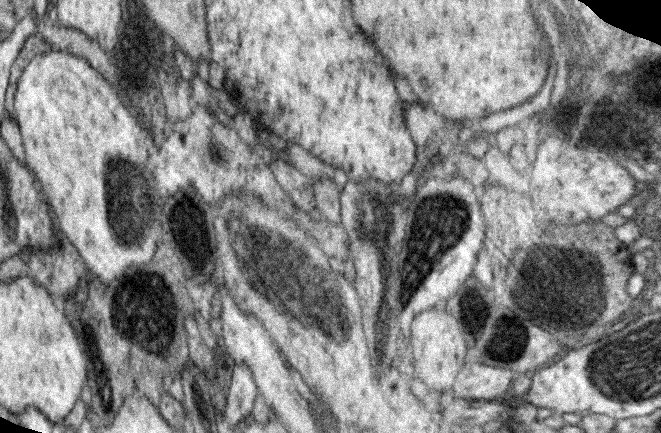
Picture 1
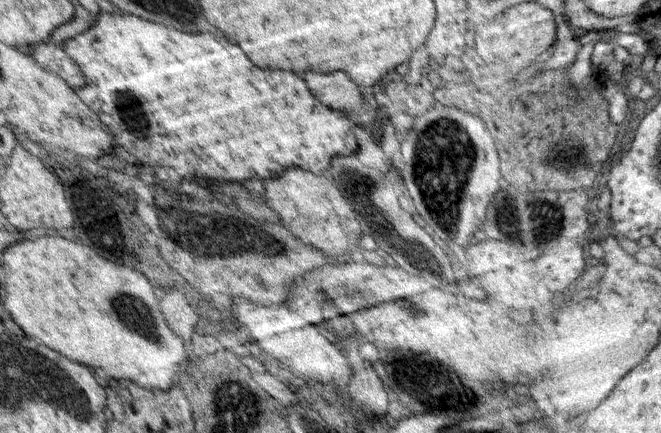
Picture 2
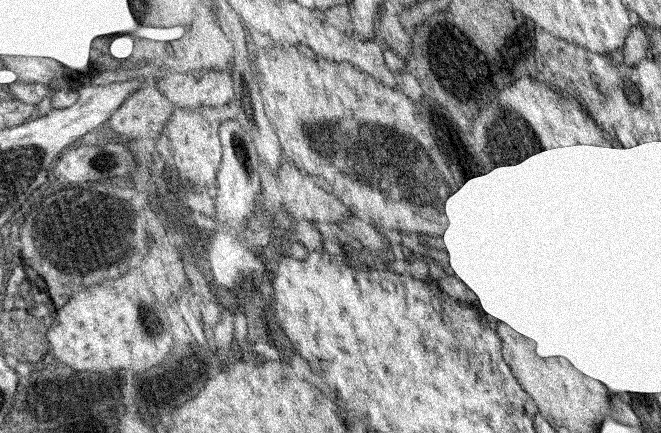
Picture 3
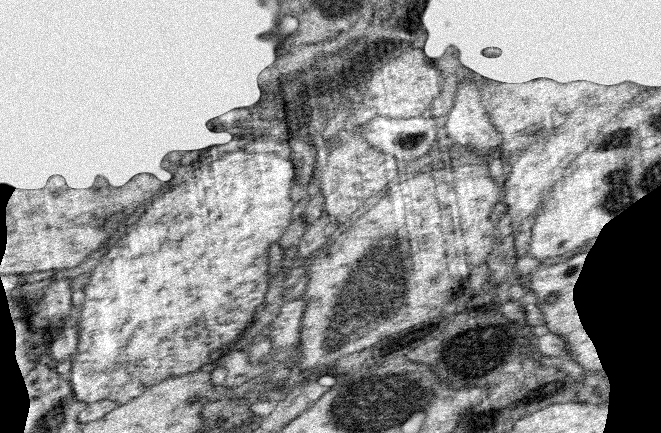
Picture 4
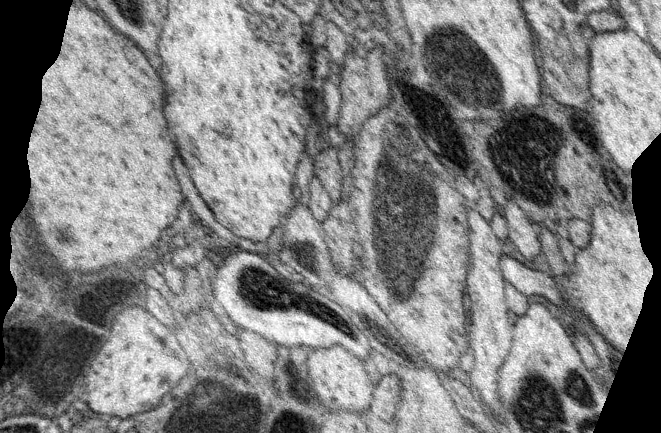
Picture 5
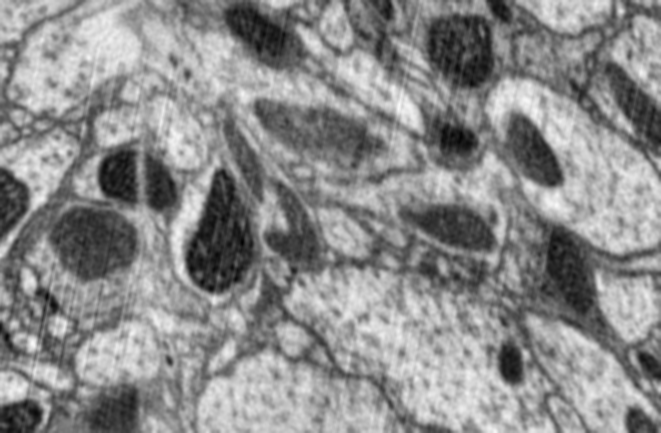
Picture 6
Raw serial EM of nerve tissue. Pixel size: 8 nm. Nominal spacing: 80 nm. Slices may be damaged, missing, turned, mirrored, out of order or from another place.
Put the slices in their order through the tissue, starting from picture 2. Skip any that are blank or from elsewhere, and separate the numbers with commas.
2, 6, 1, 5, 3, 4

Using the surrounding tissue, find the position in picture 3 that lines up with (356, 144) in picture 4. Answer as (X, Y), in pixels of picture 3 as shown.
(256, 198)

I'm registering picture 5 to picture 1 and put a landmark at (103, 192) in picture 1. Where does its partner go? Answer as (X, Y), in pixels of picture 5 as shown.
(475, 40)

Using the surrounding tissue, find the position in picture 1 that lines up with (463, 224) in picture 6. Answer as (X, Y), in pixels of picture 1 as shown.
(213, 155)

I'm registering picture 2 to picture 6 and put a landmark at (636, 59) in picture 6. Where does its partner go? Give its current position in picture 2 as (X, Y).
(60, 428)

